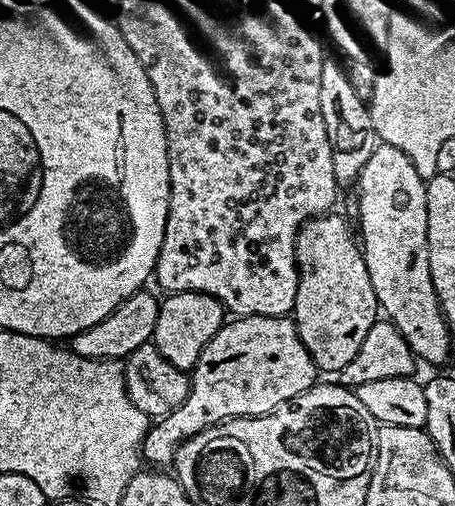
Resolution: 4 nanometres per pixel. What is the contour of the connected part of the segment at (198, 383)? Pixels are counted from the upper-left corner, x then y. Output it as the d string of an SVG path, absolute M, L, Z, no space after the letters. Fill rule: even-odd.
M236 317L229 320L206 343L198 363L190 370L190 384L186 399L170 415L159 418L144 437L142 457L149 466L168 467L176 460L176 448L195 433L230 417L261 417L274 411L282 403L294 399L311 385L317 384L318 370L302 339L296 334L296 322L286 317Z

